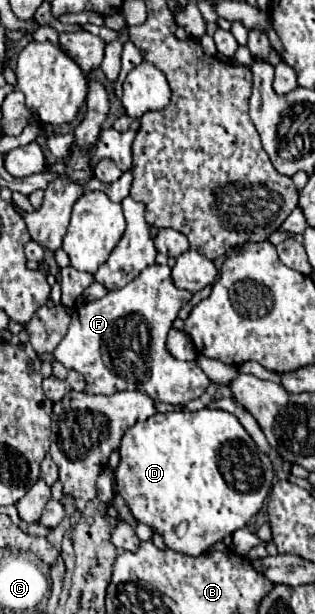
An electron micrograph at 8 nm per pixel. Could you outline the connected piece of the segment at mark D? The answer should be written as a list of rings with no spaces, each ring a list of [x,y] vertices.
[[[217,408],[155,414],[145,422],[137,422],[123,436],[119,454],[121,460],[115,472],[117,490],[135,520],[159,532],[167,548],[193,558],[243,528],[263,506],[275,476],[267,454],[257,448],[241,422],[233,414]]]

